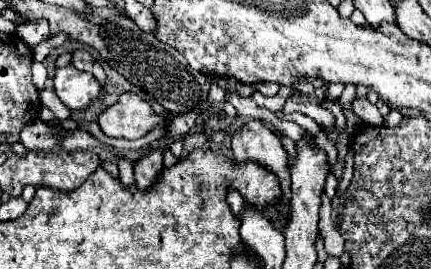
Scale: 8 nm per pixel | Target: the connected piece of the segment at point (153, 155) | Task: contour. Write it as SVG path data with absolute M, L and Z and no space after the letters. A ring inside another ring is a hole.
M150 150L146 152L140 160L134 164L134 176L136 176L136 188L138 190L148 190L158 174L162 172L162 150Z

